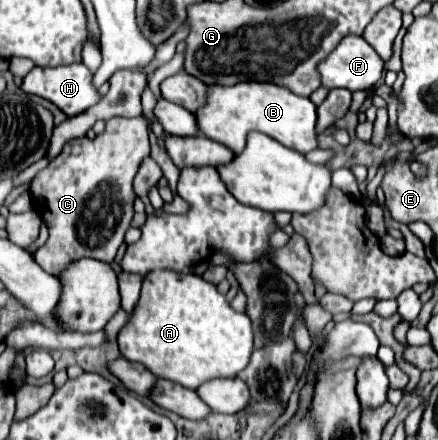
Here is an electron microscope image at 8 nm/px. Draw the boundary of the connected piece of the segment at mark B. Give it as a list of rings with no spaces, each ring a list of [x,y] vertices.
[[[239,82],[235,86],[221,86],[211,84],[209,100],[201,112],[195,112],[199,132],[207,138],[225,144],[235,154],[239,154],[245,146],[245,138],[251,130],[259,130],[283,146],[297,150],[301,154],[311,152],[317,148],[317,134],[315,134],[315,120],[317,120],[317,106],[303,96],[293,94],[289,88],[273,84],[273,82]]]

